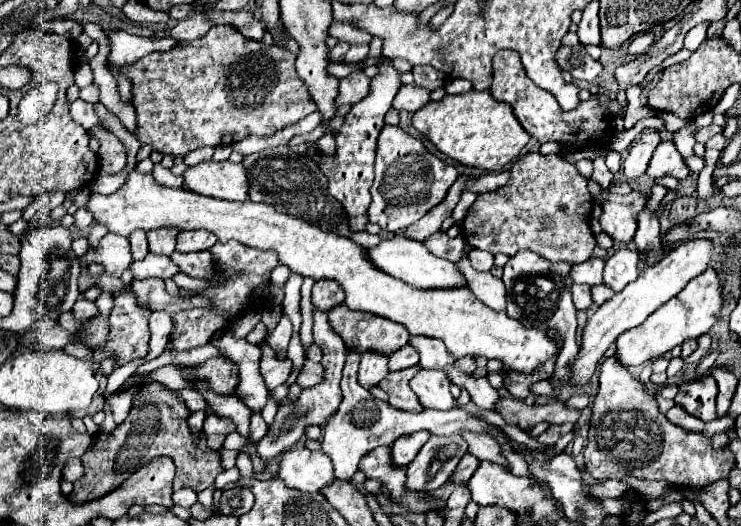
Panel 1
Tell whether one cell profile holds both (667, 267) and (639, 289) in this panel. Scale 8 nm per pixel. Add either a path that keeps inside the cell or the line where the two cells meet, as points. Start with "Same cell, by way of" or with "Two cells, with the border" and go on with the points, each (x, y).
Same cell, by way of (656, 285)

